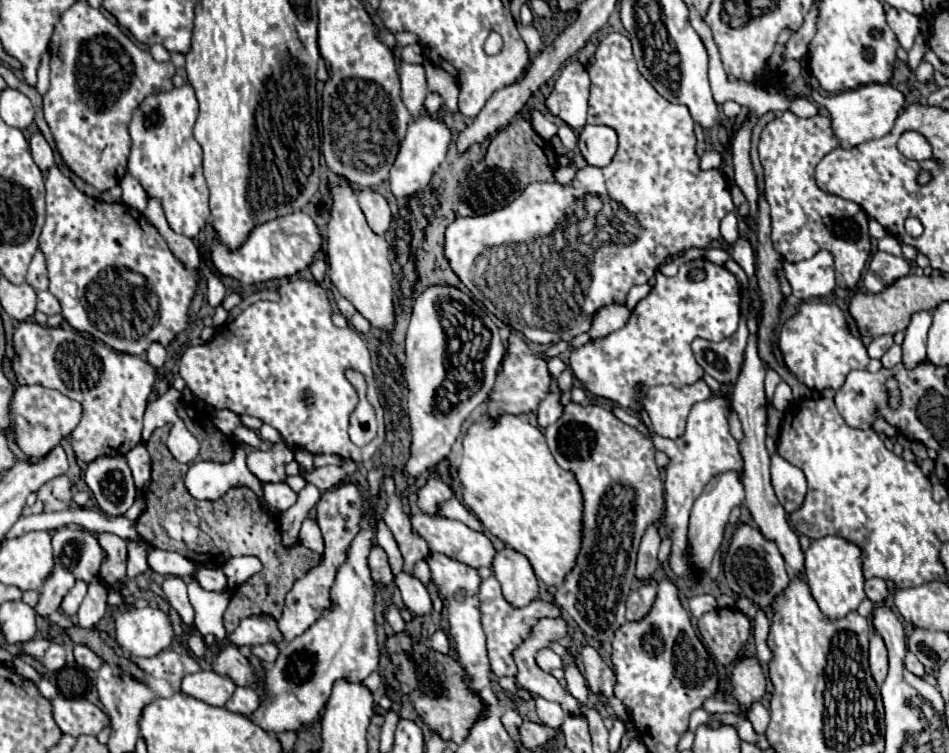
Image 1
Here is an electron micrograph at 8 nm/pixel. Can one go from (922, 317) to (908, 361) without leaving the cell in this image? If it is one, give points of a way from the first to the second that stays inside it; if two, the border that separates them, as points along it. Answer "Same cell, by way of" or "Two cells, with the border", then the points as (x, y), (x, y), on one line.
Same cell, by way of (915, 339)

